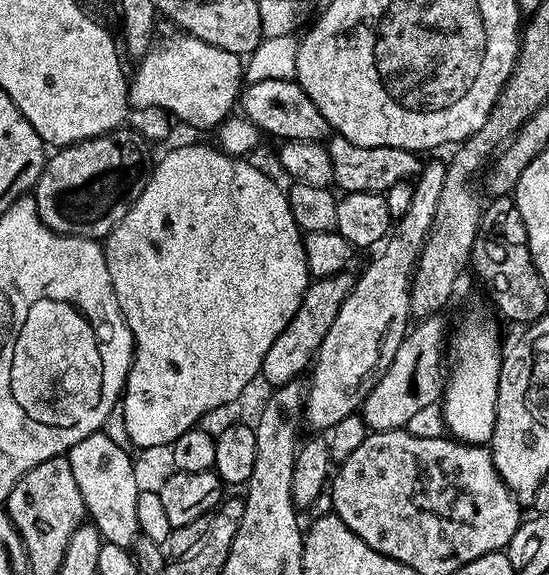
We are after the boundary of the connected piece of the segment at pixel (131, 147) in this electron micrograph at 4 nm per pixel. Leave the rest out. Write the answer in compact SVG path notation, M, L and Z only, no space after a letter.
M131 126L69 144L47 157L34 189L36 212L47 228L63 236L103 241L126 218L154 167L150 141Z

